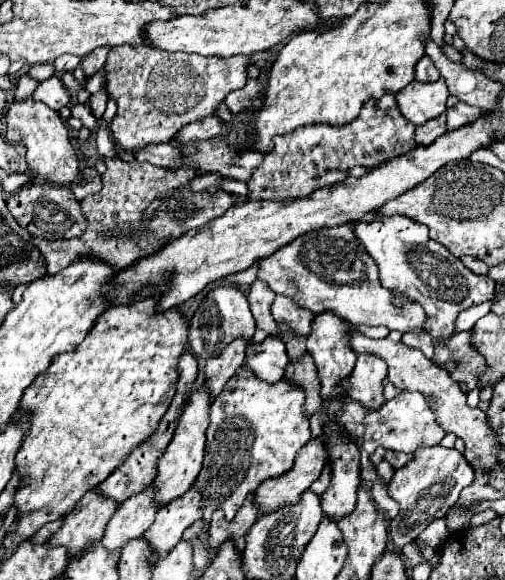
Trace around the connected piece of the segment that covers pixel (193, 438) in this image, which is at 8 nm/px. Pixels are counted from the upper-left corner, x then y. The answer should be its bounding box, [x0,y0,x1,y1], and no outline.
[154,385,210,507]

